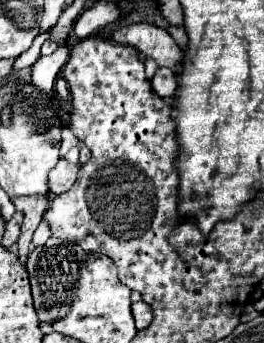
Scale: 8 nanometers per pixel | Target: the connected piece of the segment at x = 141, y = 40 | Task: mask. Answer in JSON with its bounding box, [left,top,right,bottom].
[112,22,184,72]

